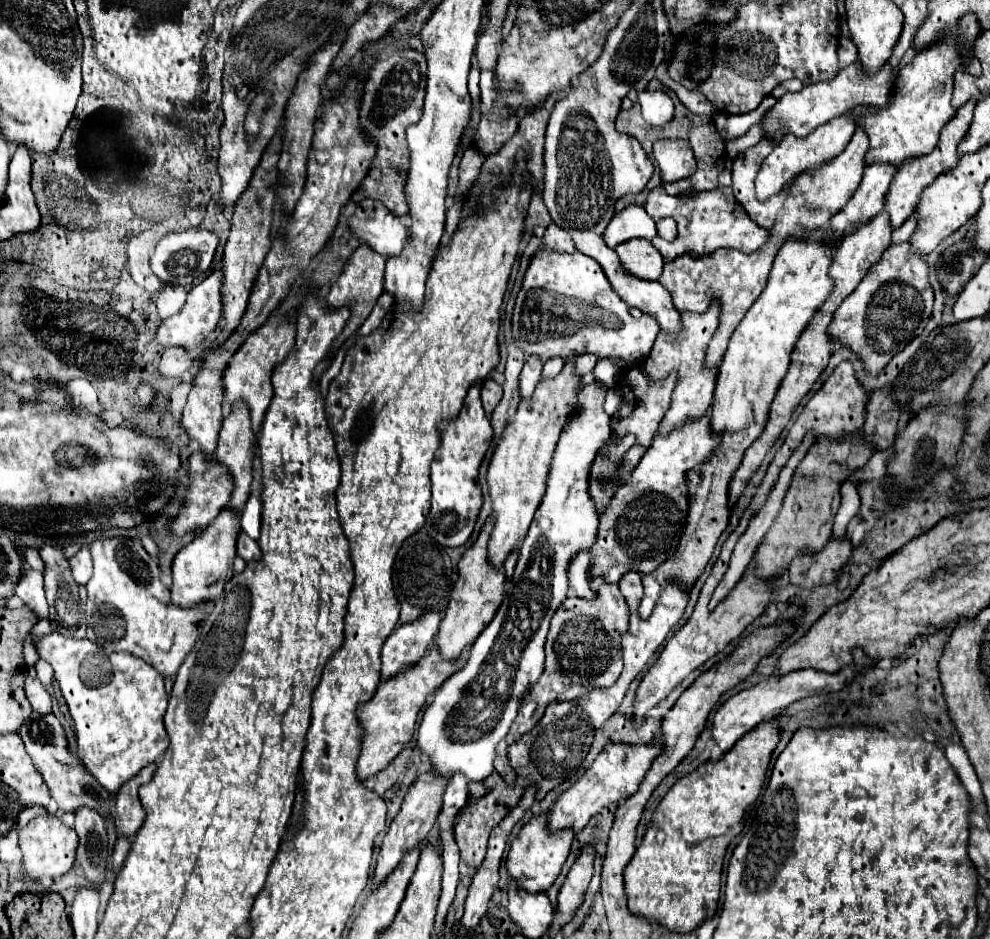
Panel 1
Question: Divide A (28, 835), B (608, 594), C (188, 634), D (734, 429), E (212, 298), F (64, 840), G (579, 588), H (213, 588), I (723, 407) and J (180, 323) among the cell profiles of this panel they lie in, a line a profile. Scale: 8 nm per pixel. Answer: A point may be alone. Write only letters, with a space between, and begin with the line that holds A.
A F
B
C
D I
E J
G
H

